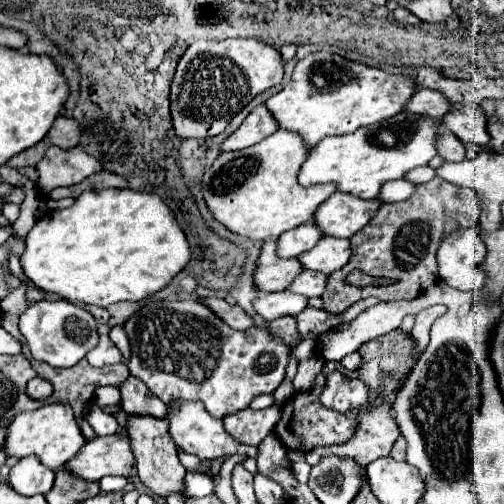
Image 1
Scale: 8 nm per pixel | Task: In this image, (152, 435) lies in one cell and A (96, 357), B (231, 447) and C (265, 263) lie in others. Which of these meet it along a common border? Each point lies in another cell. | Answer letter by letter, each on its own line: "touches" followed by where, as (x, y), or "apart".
A: apart
B: touches (169, 434)
C: apart

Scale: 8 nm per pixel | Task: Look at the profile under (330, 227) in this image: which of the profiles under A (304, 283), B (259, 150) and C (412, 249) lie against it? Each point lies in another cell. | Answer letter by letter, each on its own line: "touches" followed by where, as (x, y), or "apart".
A: apart
B: touches (321, 204)
C: touches (367, 222)

